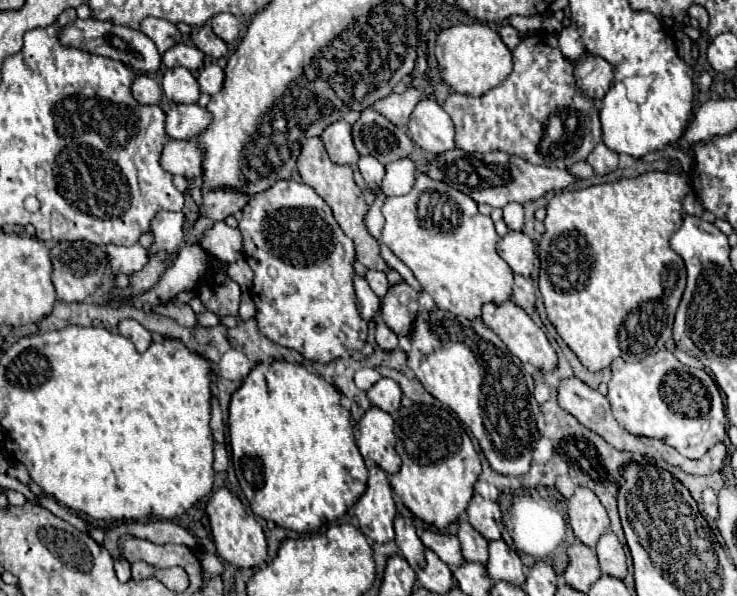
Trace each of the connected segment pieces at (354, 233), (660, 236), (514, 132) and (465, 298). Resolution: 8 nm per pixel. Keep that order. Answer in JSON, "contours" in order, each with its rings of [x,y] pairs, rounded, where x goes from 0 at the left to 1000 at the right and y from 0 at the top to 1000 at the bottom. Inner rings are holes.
{"contours":[[[[421,232],[412,245],[410,245],[410,258],[404,265],[404,289],[410,295],[410,305],[423,312],[450,349],[453,356],[453,366],[459,372],[459,379],[467,386],[467,393],[472,399],[480,403],[483,409],[483,436],[491,440],[499,453],[516,453],[516,456],[526,456],[529,446],[521,440],[521,433],[516,430],[516,413],[510,406],[510,399],[497,386],[497,376],[494,376],[494,362],[499,356],[499,342],[494,339],[494,329],[491,329],[491,319],[483,312],[480,305],[480,292],[478,292],[478,282],[475,279],[461,279],[461,275],[453,275],[445,258],[442,258],[442,248],[437,242],[434,232]]],[[[874,289],[863,299],[841,299],[836,305],[822,305],[822,309],[806,309],[790,319],[761,319],[749,329],[749,336],[744,339],[744,359],[741,359],[741,389],[735,393],[733,403],[733,490],[741,510],[741,527],[746,534],[746,540],[754,547],[754,557],[763,564],[763,570],[779,587],[779,594],[787,601],[787,607],[803,621],[820,621],[828,614],[828,607],[833,601],[847,601],[852,607],[863,607],[871,604],[877,597],[882,597],[885,591],[893,591],[898,581],[904,581],[904,574],[912,567],[912,544],[915,544],[915,527],[917,517],[923,510],[925,490],[931,483],[931,450],[928,450],[928,436],[909,416],[909,396],[915,393],[915,386],[923,383],[925,376],[925,336],[928,329],[939,319],[936,302],[931,292],[915,292],[915,289]]],[[[741,54],[716,57],[695,84],[695,94],[697,117],[684,141],[651,164],[611,158],[600,174],[619,211],[619,248],[651,258],[681,252],[744,282],[773,282],[795,268],[803,248],[817,238],[811,178],[782,151],[779,107],[763,94],[757,64]],[[749,195],[763,205],[763,228],[752,238],[741,228]]],[[[570,289],[562,315],[554,326],[529,329],[521,339],[518,359],[524,366],[518,406],[562,456],[564,470],[589,500],[594,517],[602,517],[605,523],[619,523],[619,530],[630,534],[635,534],[635,523],[640,523],[643,537],[651,534],[657,510],[681,510],[695,500],[695,450],[673,423],[673,406],[678,396],[670,386],[668,366],[651,359],[649,342],[638,329],[611,315],[602,305],[592,305],[575,289]]]]}

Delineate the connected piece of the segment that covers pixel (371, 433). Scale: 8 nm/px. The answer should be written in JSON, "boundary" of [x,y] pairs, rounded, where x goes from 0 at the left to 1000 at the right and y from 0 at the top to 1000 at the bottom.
{"boundary":[[[502,685],[486,711],[486,755],[497,772],[510,775],[521,792],[543,789],[543,765],[535,755],[535,705],[516,685]]]}

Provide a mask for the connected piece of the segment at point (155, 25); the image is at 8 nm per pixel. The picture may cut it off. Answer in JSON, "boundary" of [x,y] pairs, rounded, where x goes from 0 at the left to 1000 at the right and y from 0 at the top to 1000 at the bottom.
{"boundary":[[[198,30],[190,50],[209,67],[217,91],[223,91],[228,81],[233,81],[247,64],[244,50],[233,37],[220,34],[220,30]]]}

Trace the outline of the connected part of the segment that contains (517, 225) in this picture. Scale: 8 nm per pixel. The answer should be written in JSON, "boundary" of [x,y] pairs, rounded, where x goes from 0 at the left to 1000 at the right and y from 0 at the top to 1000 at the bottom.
{"boundary":[[[695,339],[687,346],[687,356],[684,356],[684,372],[692,386],[708,386],[711,379],[711,352],[706,342]]]}

